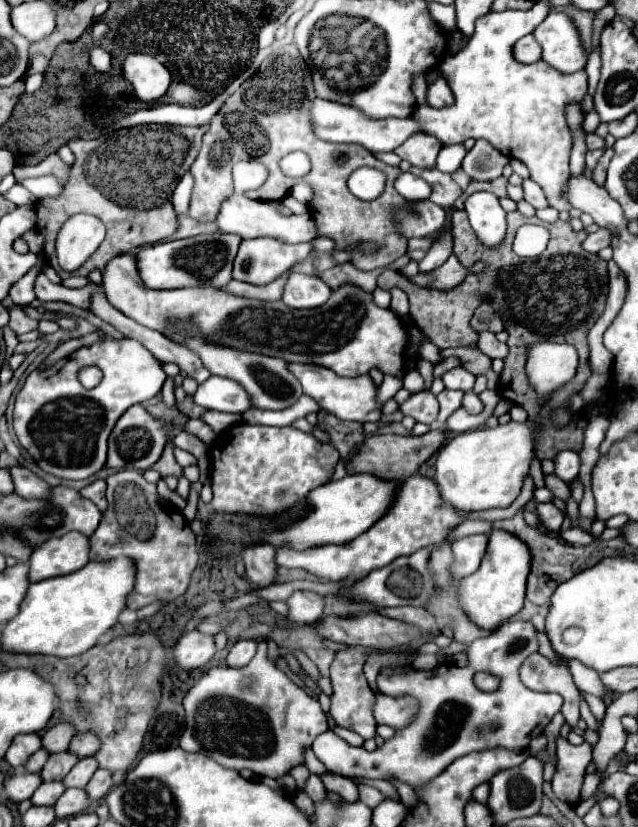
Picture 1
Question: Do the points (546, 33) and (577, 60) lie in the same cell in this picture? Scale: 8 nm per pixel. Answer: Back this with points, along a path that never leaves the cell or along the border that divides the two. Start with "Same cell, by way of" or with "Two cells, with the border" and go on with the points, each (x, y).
Same cell, by way of (563, 46)

